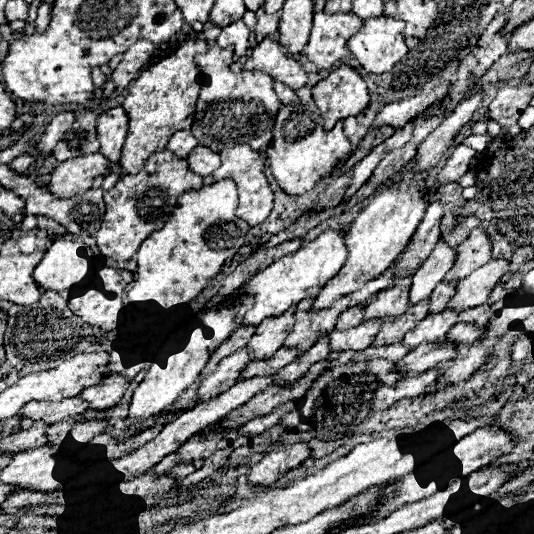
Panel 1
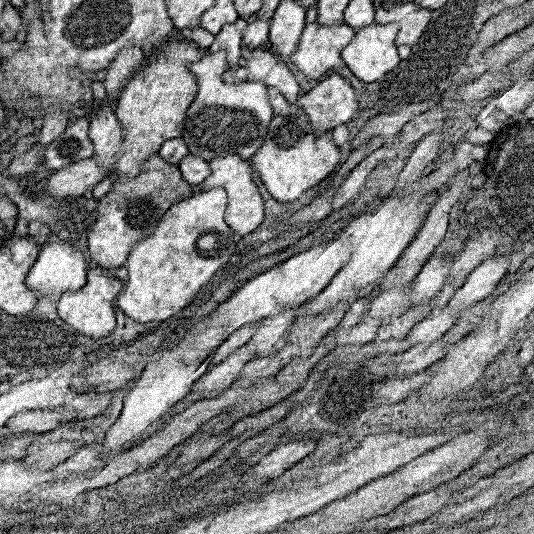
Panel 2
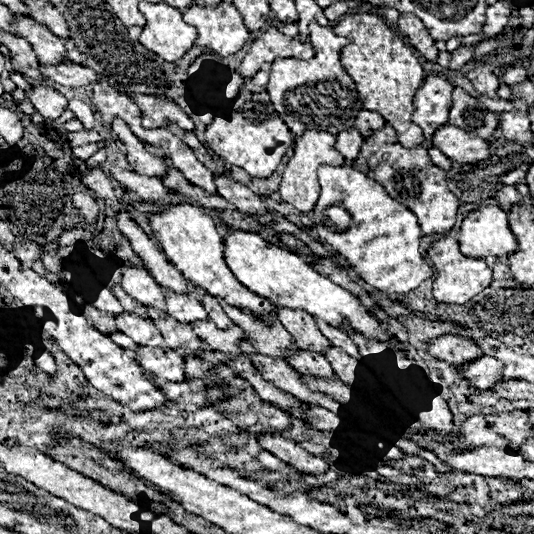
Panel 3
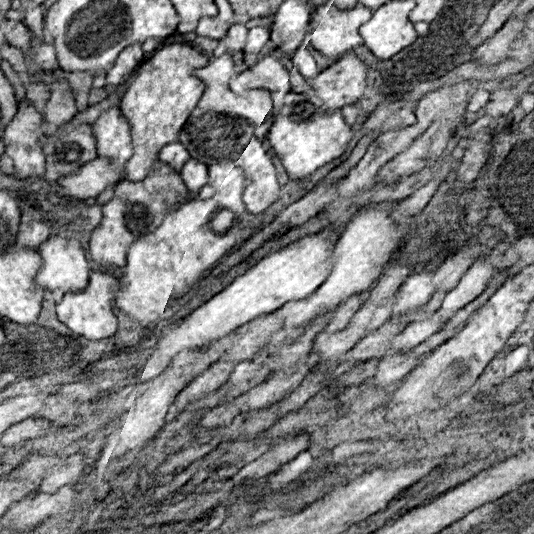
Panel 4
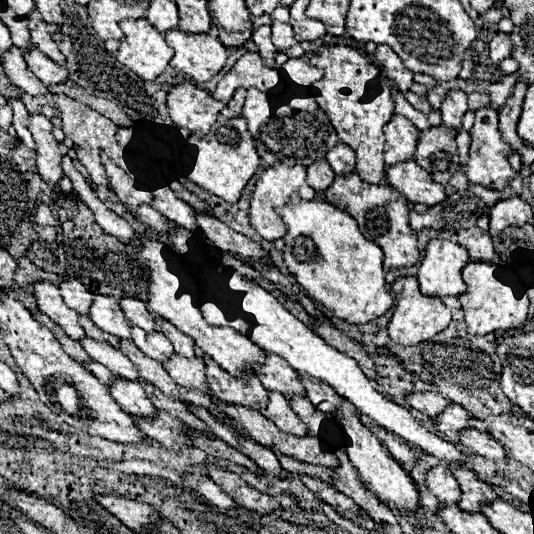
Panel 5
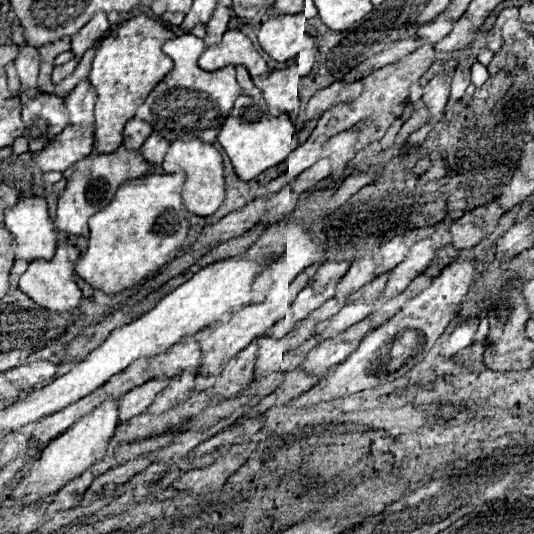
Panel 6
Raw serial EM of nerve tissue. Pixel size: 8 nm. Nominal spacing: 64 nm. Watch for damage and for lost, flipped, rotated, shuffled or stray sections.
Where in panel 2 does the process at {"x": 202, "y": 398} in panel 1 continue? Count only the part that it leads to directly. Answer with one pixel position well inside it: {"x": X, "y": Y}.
{"x": 226, "y": 374}

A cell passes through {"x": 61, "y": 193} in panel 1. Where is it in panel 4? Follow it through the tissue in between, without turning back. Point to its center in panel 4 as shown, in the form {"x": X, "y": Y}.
{"x": 102, "y": 173}

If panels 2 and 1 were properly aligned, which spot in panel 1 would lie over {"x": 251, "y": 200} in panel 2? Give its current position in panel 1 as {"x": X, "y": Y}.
{"x": 260, "y": 191}

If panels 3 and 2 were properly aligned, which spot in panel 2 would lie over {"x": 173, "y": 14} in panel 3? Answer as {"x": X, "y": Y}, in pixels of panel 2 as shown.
{"x": 365, "y": 35}

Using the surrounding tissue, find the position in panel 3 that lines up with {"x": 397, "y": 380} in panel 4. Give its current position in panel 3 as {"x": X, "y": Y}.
{"x": 169, "y": 382}

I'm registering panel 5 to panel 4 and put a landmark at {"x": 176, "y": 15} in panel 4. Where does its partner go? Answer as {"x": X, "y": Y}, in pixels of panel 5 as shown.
{"x": 345, "y": 18}

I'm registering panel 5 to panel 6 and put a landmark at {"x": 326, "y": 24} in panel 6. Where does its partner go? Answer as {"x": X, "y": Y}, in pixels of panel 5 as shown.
{"x": 159, "y": 75}

